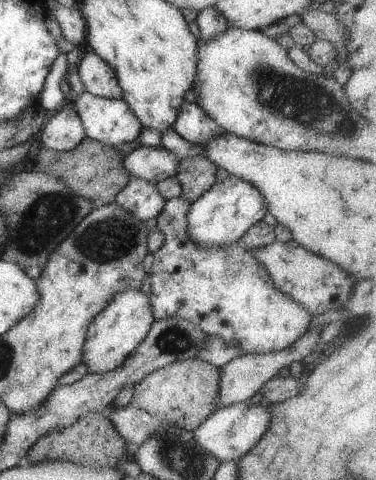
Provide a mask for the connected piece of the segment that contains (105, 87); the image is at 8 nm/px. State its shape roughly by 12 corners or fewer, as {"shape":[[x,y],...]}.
{"shape":[[84,49],[77,67],[85,91],[122,99],[114,68]]}

